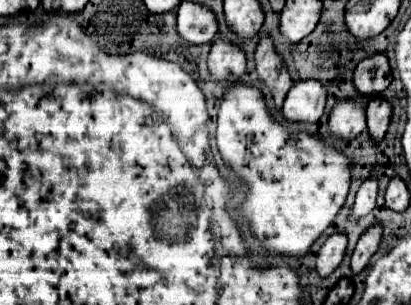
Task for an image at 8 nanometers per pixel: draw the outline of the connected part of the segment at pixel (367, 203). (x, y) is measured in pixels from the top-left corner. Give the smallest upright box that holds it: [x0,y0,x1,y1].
[351,177,377,219]

